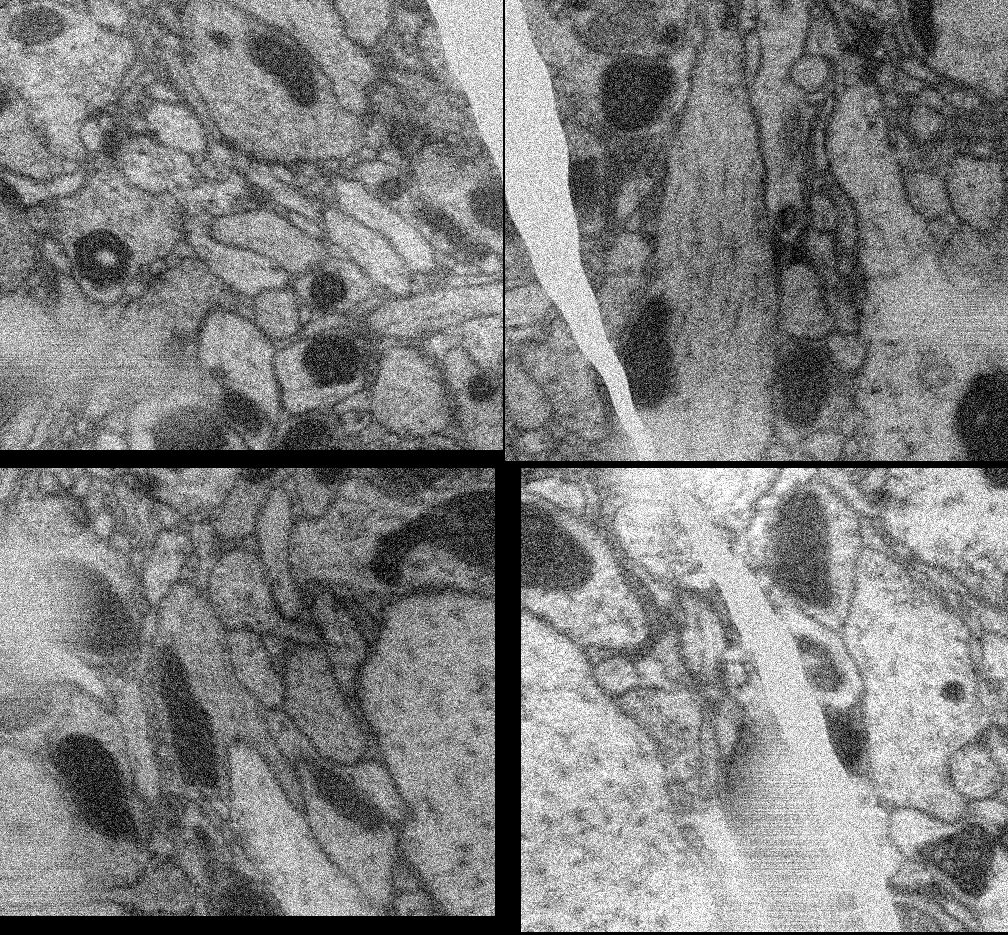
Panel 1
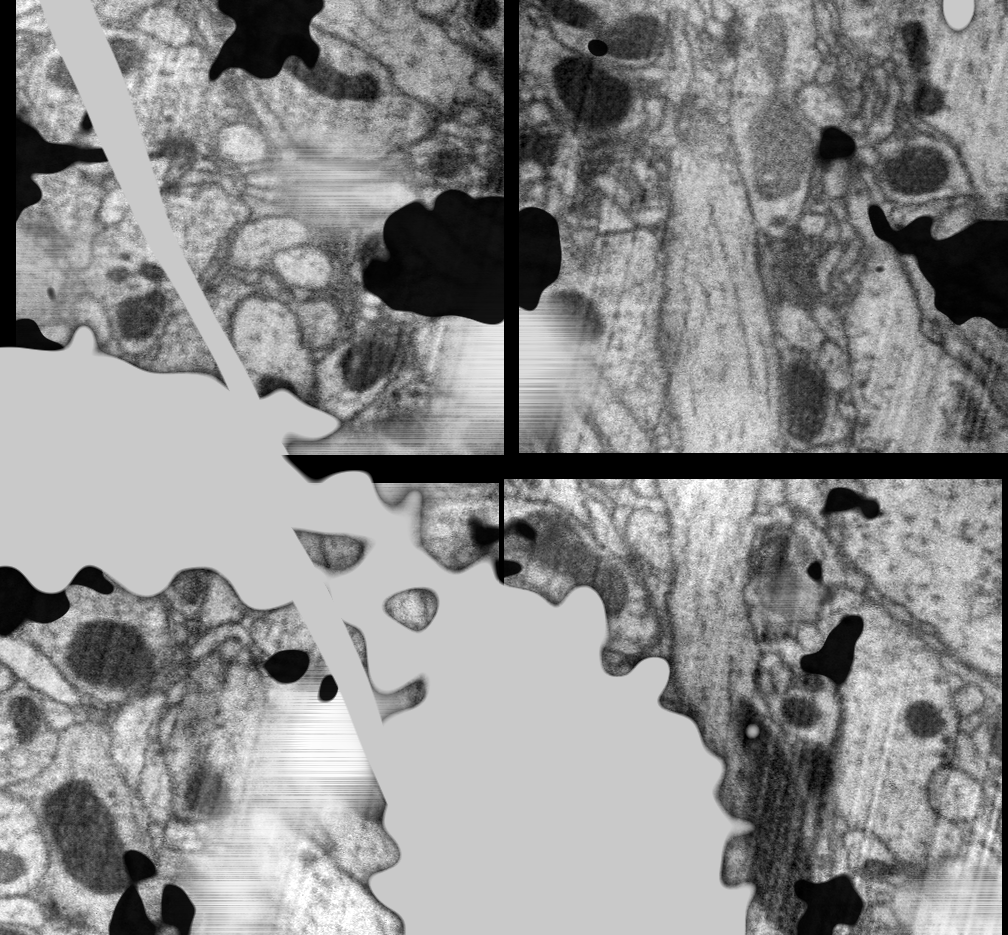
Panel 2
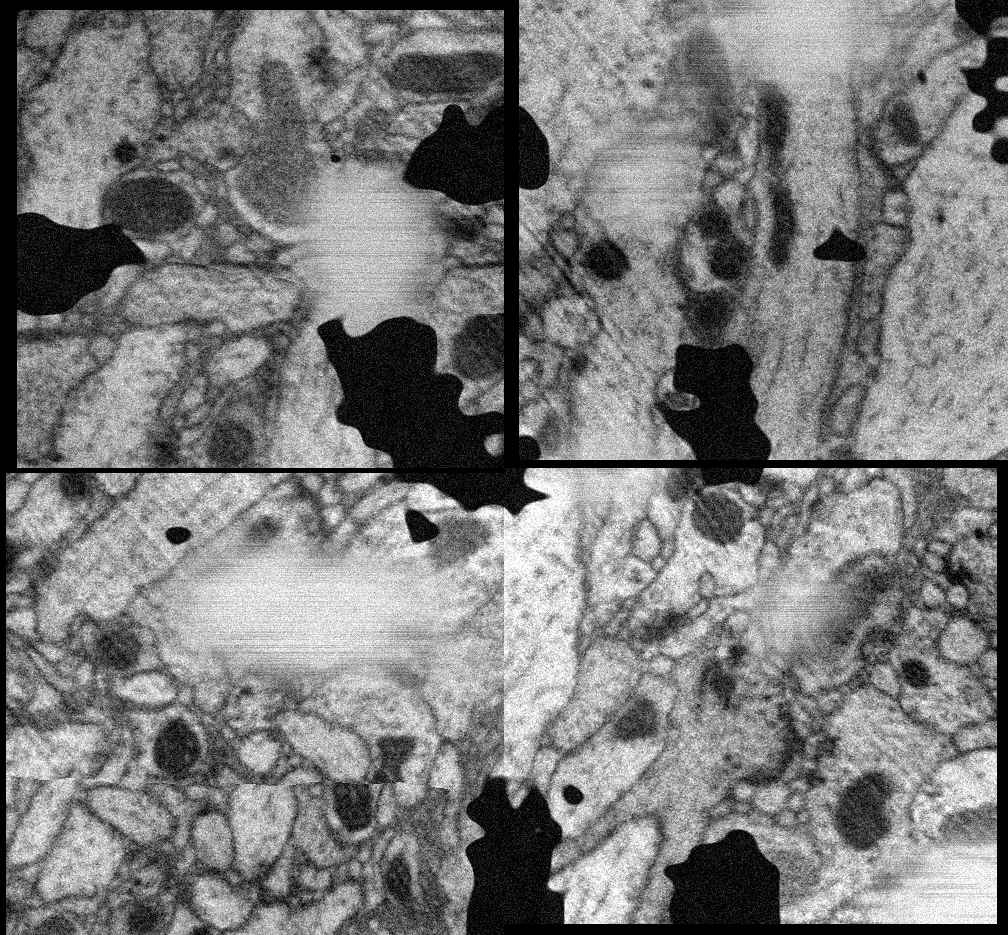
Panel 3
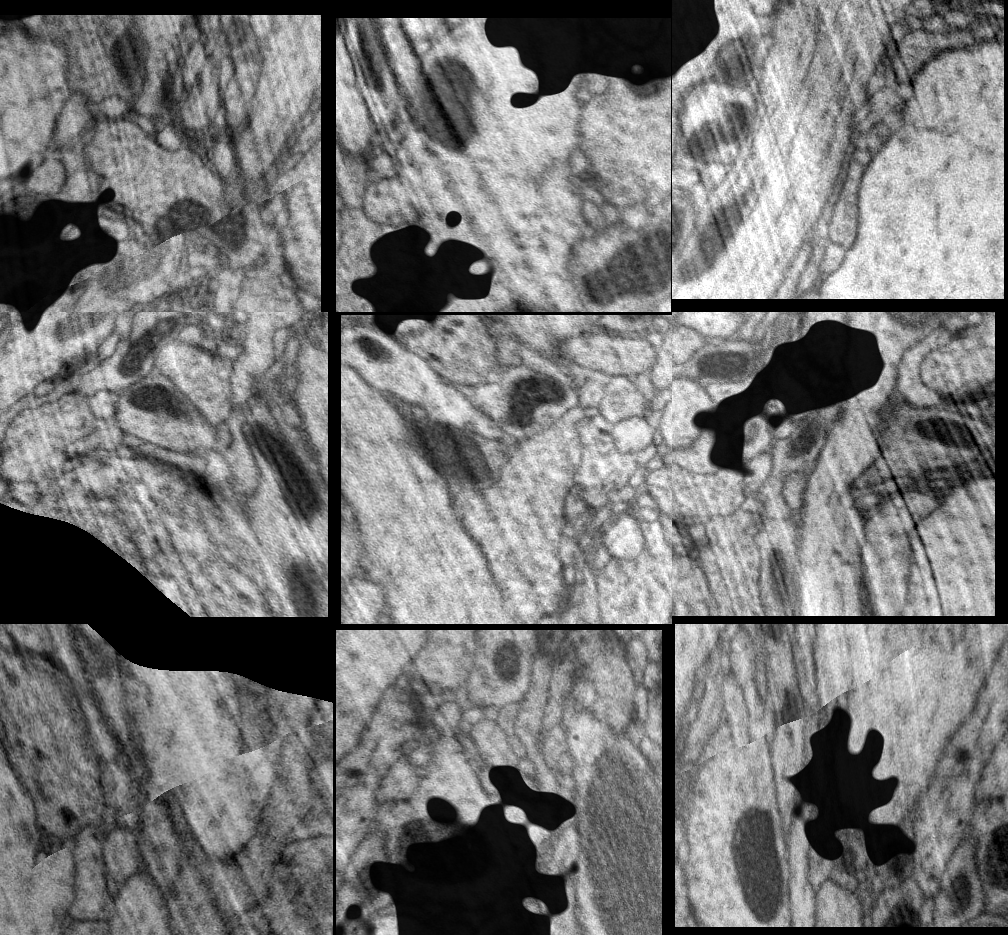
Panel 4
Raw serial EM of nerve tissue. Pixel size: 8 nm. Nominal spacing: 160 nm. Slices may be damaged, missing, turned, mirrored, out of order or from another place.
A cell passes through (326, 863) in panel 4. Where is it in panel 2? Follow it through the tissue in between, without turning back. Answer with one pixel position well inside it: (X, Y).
(155, 910)

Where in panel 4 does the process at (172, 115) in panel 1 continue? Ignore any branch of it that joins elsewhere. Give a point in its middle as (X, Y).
(623, 538)

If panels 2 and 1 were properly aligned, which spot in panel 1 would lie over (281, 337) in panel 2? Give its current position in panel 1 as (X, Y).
(231, 336)

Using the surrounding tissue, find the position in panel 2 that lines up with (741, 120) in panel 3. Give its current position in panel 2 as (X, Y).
(779, 594)

